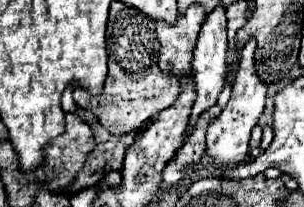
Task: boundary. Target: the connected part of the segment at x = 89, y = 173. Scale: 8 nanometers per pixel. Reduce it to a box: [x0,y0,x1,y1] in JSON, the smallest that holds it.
[73,109,133,191]

